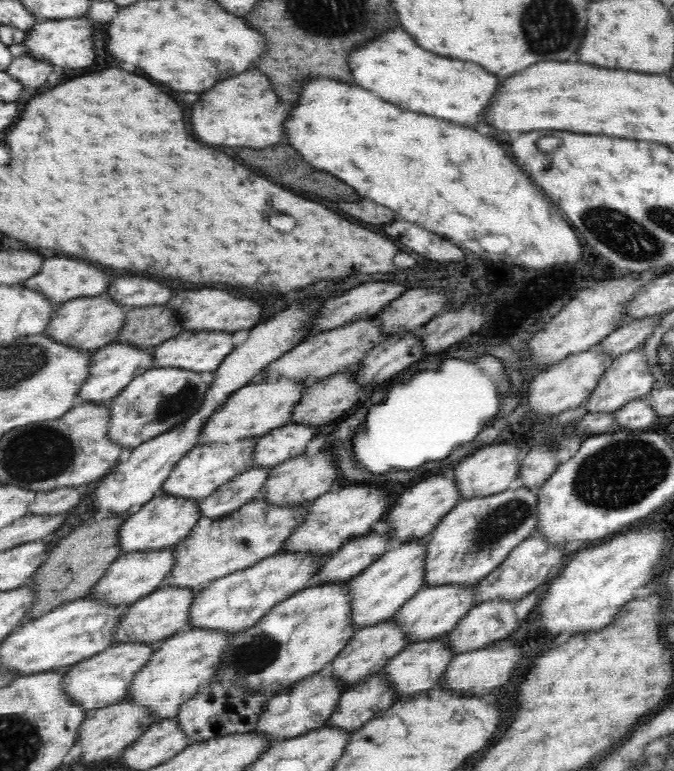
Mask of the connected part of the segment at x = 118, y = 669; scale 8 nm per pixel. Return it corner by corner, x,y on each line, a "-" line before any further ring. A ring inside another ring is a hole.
112,644
94,657
64,670
60,680
63,694
73,706
80,706
83,711
102,709
121,703
125,698
128,682
142,669
153,652
154,647
142,644

